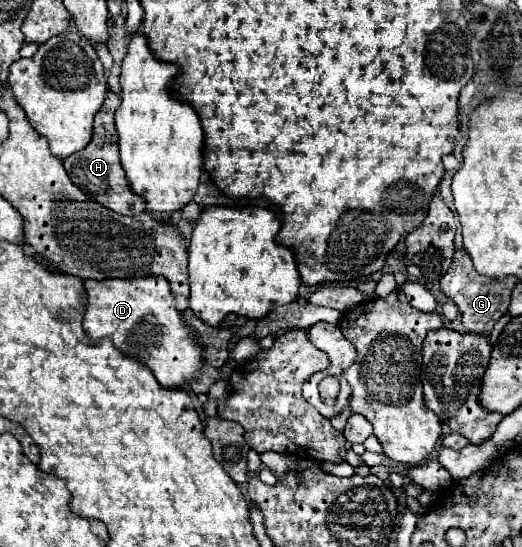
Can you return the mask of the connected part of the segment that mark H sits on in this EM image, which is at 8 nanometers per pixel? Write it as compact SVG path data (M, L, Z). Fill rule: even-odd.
M107 92L107 98L105 98L103 106L95 114L95 120L93 120L93 138L91 138L91 142L81 152L75 152L75 154L67 156L63 160L63 164L65 164L65 170L67 170L69 178L91 200L103 204L105 208L109 208L109 210L113 210L117 214L123 214L123 216L139 216L141 212L147 212L145 200L129 190L129 186L127 186L129 182L125 178L123 166L119 162L119 146L117 146L115 124L113 124L113 116L115 116L119 104L121 104L121 98L115 92Z

